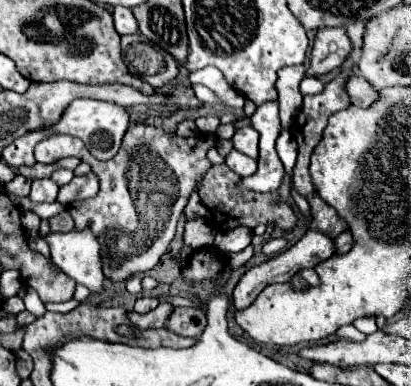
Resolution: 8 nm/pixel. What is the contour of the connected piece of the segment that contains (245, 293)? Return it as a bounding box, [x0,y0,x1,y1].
[233,228,335,310]

